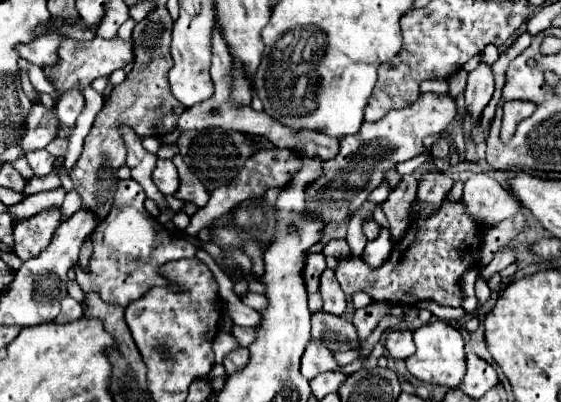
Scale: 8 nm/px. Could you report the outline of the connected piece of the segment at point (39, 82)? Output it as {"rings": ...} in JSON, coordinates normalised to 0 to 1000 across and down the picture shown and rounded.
{"rings":[[[43,147],[32,149],[34,174],[48,177],[52,197],[59,216],[68,231],[87,234],[98,251],[109,241],[109,226],[100,221],[80,192],[73,169],[45,152]]]}

